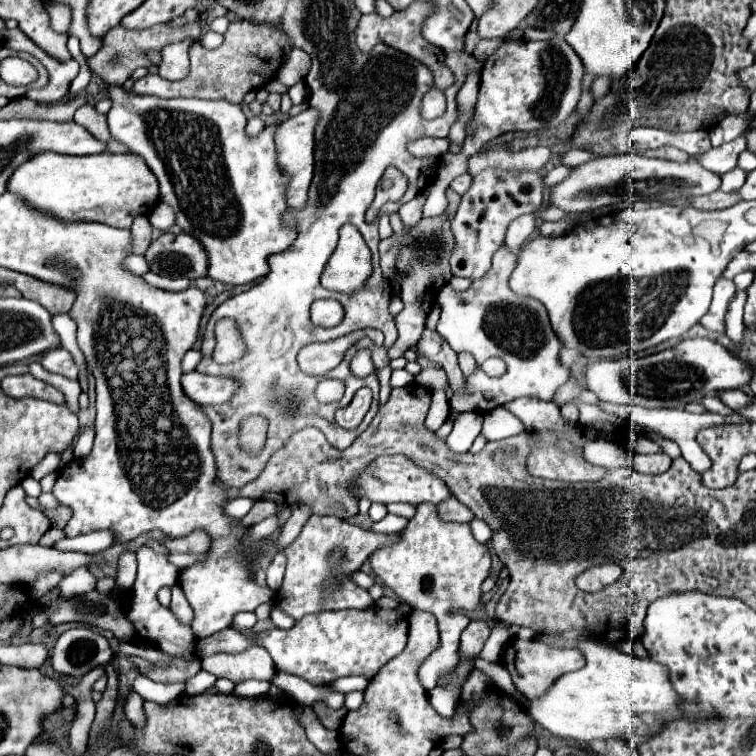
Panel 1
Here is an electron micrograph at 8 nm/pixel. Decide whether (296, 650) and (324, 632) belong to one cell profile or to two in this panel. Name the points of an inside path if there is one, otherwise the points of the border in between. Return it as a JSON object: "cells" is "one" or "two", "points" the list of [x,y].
{"cells":"one","points":[[307,639]]}

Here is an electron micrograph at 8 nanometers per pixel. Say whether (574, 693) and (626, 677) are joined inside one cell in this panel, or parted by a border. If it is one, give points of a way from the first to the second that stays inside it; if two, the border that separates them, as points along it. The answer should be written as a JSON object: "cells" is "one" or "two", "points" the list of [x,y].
{"cells":"one","points":[[600,692]]}

